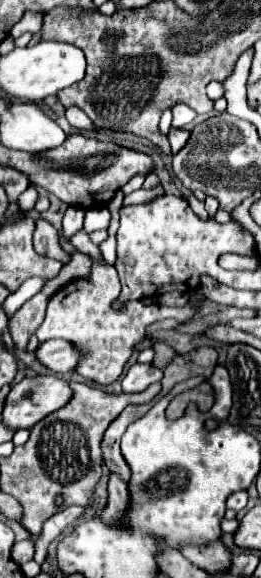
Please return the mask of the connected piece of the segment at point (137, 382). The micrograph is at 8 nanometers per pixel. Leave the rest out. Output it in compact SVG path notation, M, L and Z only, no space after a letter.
M133 364L127 374L123 376L123 392L143 392L153 382L159 382L163 378L163 372L151 364Z

